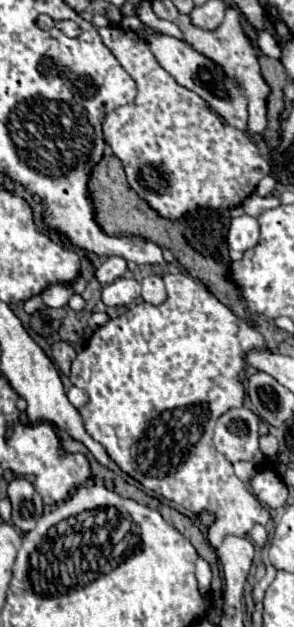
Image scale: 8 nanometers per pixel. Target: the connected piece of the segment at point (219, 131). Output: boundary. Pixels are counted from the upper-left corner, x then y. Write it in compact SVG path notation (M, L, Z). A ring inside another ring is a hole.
M107 26L99 28L99 34L137 84L135 100L107 114L103 122L105 142L123 162L129 186L167 220L179 220L199 208L241 206L255 192L259 180L271 172L261 150L213 112L201 96L177 84L133 30Z

